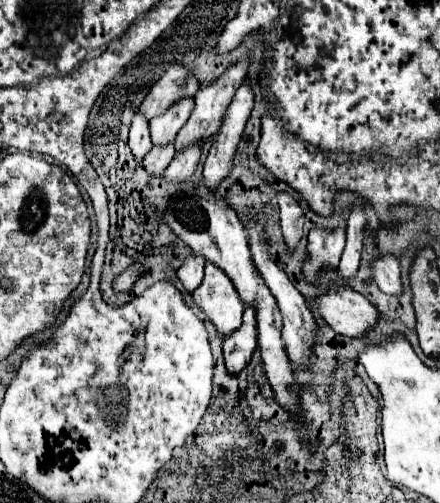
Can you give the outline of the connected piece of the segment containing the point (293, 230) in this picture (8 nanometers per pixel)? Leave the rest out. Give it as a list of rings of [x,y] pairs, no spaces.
[[[286,191],[278,193],[278,207],[280,207],[280,225],[282,235],[286,239],[288,249],[294,249],[296,243],[302,239],[302,227],[304,227],[304,211],[300,203],[288,195]]]

